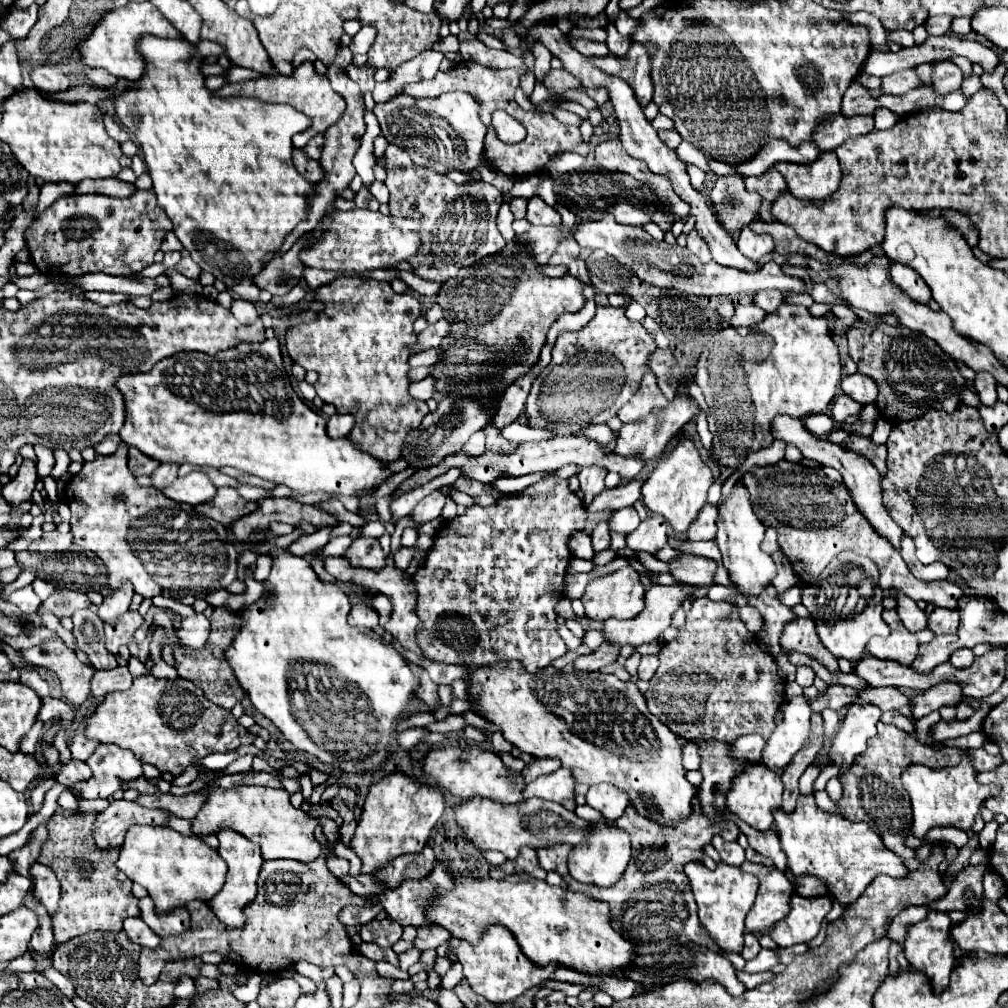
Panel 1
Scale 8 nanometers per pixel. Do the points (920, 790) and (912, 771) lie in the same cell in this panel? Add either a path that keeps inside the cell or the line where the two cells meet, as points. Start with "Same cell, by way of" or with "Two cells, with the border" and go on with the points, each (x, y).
Same cell, by way of (914, 781)

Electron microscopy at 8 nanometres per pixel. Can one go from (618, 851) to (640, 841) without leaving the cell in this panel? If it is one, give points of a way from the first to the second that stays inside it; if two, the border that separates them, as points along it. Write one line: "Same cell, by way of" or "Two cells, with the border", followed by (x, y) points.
Two cells, with the border (568, 875), (574, 881), (581, 884), (601, 888), (610, 888), (619, 882), (631, 857), (631, 843), (629, 835), (615, 825)

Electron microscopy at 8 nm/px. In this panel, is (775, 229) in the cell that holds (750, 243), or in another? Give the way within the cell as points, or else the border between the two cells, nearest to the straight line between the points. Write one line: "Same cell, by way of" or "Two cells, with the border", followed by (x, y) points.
Two cells, with the border (750, 225), (750, 229), (753, 229), (754, 233), (770, 234), (773, 237), (774, 251)

